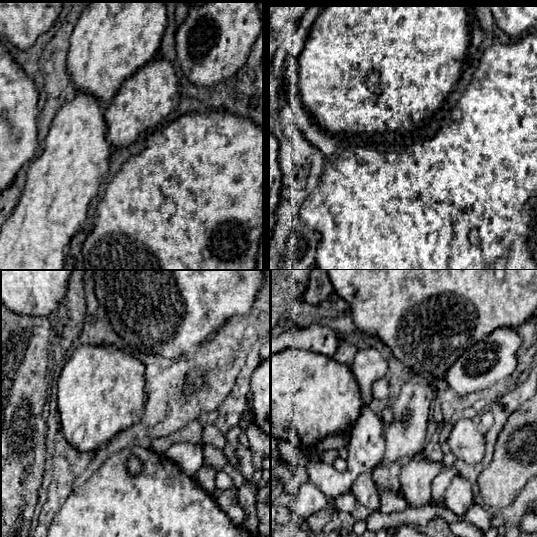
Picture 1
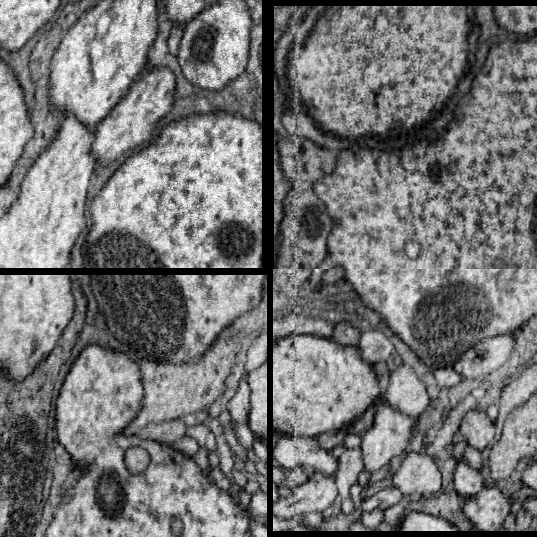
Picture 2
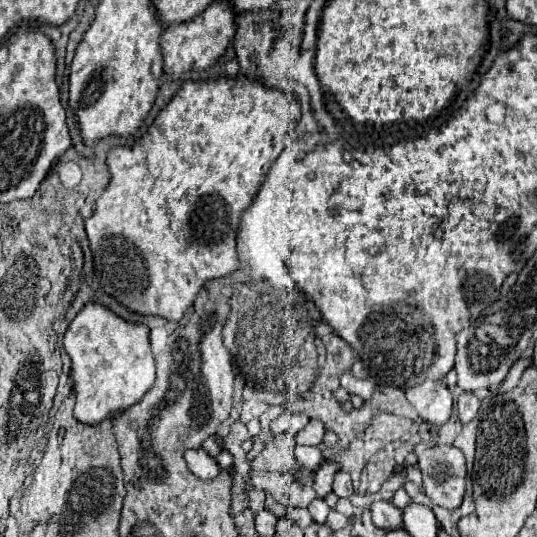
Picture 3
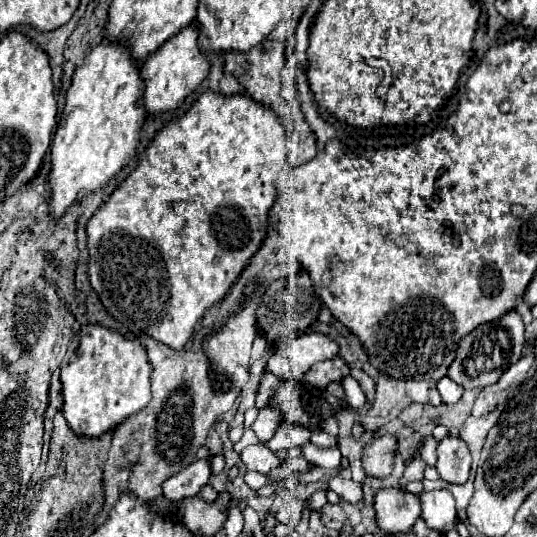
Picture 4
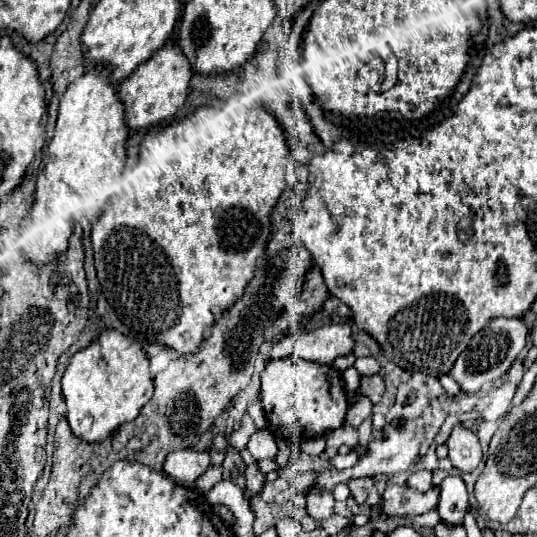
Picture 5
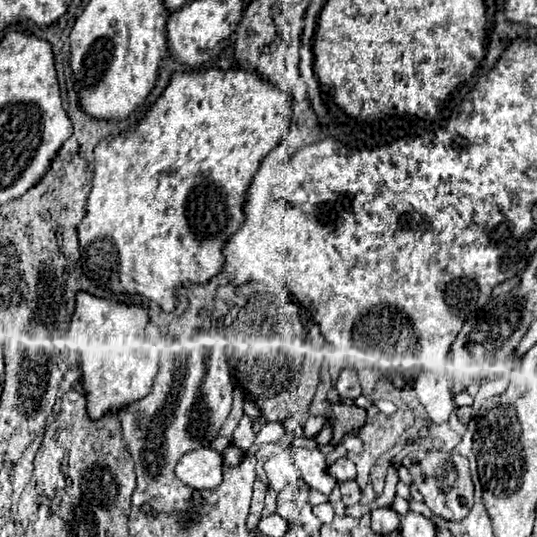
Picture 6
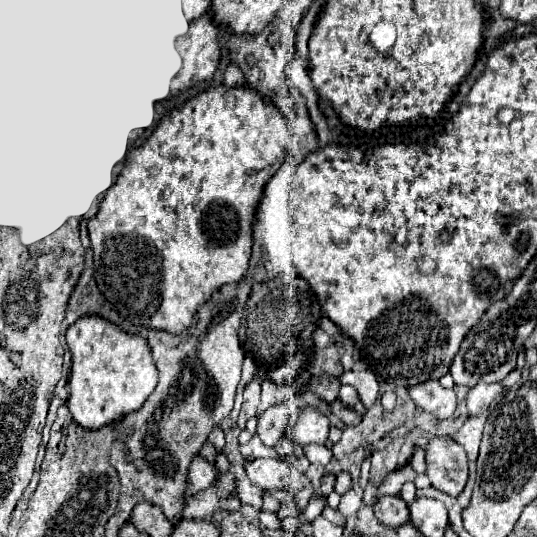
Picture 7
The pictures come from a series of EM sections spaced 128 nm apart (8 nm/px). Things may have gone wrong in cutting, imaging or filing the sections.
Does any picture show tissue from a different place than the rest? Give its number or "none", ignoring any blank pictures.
none

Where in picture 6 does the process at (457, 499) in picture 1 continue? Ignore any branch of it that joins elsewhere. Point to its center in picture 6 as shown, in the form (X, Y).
(419, 533)

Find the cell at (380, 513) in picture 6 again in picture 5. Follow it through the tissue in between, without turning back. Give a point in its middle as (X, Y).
(400, 501)

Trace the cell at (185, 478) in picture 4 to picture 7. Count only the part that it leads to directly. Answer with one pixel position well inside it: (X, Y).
(203, 475)

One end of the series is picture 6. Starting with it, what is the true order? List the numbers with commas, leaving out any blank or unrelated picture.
6, 3, 7, 4, 5, 1, 2

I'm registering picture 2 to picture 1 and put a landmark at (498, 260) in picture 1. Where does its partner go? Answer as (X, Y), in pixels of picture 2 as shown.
(502, 258)

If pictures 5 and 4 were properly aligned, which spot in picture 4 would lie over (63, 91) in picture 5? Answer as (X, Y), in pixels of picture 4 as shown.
(68, 88)

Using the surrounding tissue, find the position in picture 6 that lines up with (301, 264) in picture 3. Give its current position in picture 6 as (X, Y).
(295, 263)

